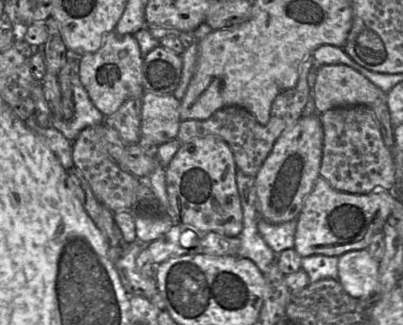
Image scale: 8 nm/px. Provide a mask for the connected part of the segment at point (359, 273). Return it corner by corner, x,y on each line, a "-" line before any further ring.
368,250
348,251
338,258
338,281
354,298
377,296
379,261

